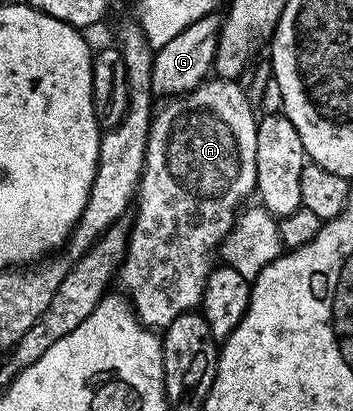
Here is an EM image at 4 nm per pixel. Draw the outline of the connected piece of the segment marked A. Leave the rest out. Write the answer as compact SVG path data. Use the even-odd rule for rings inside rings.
M209 78L204 81L203 84L198 85L197 88L194 89L193 92L187 92L185 96L174 96L163 101L164 104L155 109L152 114L151 124L149 126L148 132L148 145L145 148L145 160L144 160L144 168L142 170L142 174L139 180L138 187L138 199L135 201L134 210L136 208L136 226L134 222L135 230L129 231L128 233L128 251L124 255L123 264L120 265L118 271L118 283L120 282L121 286L125 288L128 293L126 293L127 299L130 301L133 309L134 315L137 320L140 321L141 324L144 325L145 328L150 328L153 330L163 330L170 326L170 322L174 322L174 318L178 318L182 315L183 312L191 312L193 309L197 307L204 299L204 287L206 286L206 278L208 277L208 273L212 271L214 267L214 261L212 261L212 256L214 260L214 253L219 249L220 244L226 238L226 234L231 230L233 224L236 223L236 218L238 213L241 211L242 205L249 199L247 198L252 193L255 193L256 190L256 126L258 123L257 113L252 113L252 109L254 109L254 104L248 99L248 93L245 91L243 87L240 86L236 80L222 80L219 78Z

